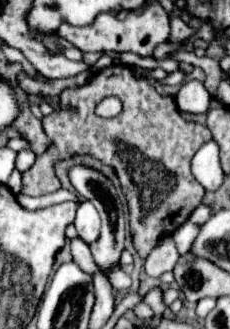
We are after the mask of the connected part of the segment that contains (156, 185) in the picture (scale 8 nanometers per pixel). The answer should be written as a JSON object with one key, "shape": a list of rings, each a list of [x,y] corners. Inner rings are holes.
{"shape":[[[127,65],[107,67],[107,69],[99,71],[97,75],[93,75],[89,85],[83,85],[83,87],[85,89],[97,89],[97,91],[93,91],[93,95],[99,93],[97,99],[103,99],[107,95],[119,97],[123,101],[123,111],[115,119],[103,119],[95,113],[79,115],[73,109],[61,109],[61,111],[55,111],[49,117],[43,117],[43,129],[51,139],[51,147],[49,147],[49,153],[45,151],[37,157],[31,171],[23,173],[21,193],[25,193],[25,195],[45,195],[45,193],[53,193],[53,191],[61,189],[61,183],[59,183],[59,179],[55,175],[55,169],[53,169],[53,165],[61,159],[69,159],[73,155],[91,155],[91,157],[103,161],[105,165],[115,169],[115,173],[121,181],[123,193],[125,193],[127,203],[129,203],[129,213],[131,213],[129,223],[131,223],[131,233],[133,233],[133,245],[135,245],[139,257],[147,259],[149,253],[161,241],[161,237],[175,233],[177,227],[183,225],[189,219],[195,205],[203,203],[205,189],[197,183],[197,179],[191,173],[191,157],[201,145],[211,141],[211,131],[205,125],[185,121],[181,117],[173,97],[159,95],[155,91],[155,87],[145,77],[137,77],[135,71]]]}

